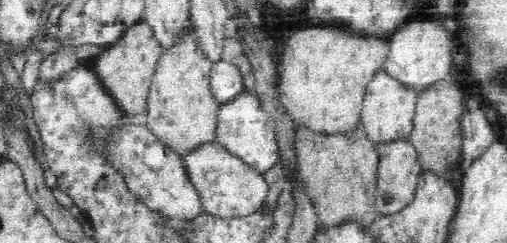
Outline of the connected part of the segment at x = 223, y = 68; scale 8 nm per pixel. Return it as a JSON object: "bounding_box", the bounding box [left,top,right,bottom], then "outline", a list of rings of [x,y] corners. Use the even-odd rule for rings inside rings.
{"bounding_box":[209,59,245,105],"outline":[[[220,59],[213,63],[209,85],[218,105],[231,101],[245,90],[239,68],[231,62]]]}

